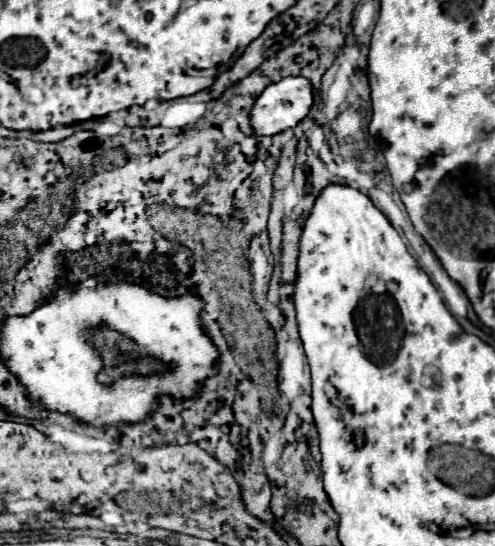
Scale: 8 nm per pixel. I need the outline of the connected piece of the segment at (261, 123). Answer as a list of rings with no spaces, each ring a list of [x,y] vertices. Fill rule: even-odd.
[[[290,76],[290,78],[276,82],[276,84],[270,84],[256,98],[256,104],[250,112],[252,128],[256,134],[262,134],[262,136],[274,136],[278,132],[294,128],[302,118],[306,118],[306,114],[312,108],[312,102],[314,102],[314,88],[312,88],[310,80],[304,76]]]

